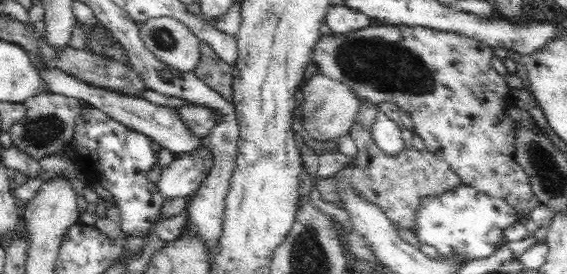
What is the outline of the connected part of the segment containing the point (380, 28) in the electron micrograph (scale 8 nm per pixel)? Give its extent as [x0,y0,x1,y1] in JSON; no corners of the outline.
[313,25,541,221]

